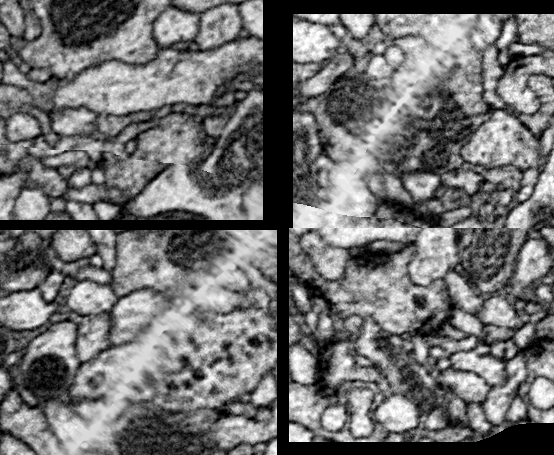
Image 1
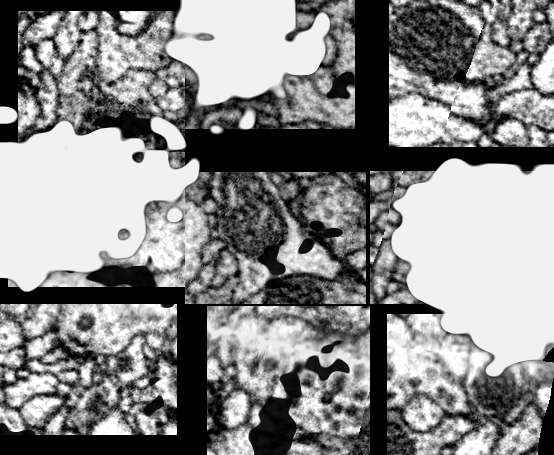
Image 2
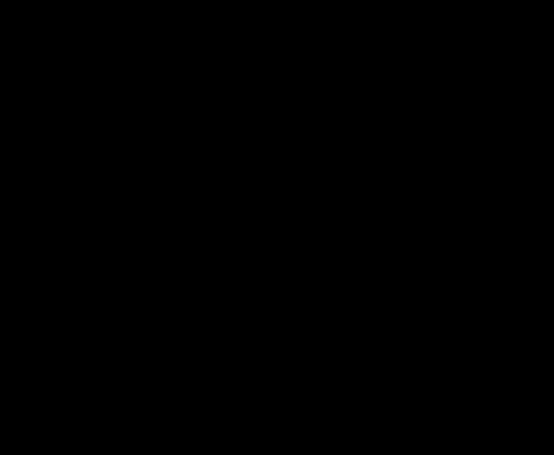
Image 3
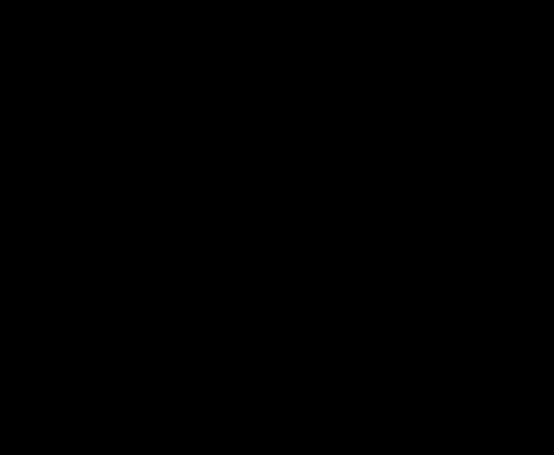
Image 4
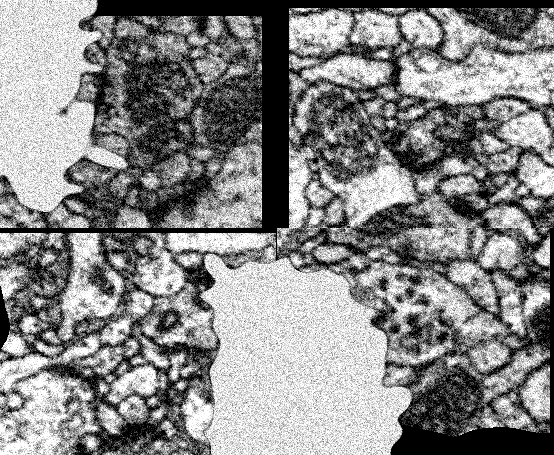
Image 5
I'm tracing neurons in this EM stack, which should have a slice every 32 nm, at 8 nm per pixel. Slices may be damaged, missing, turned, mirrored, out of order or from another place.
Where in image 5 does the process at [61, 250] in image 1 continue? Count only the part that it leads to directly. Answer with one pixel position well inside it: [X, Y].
[513, 222]

